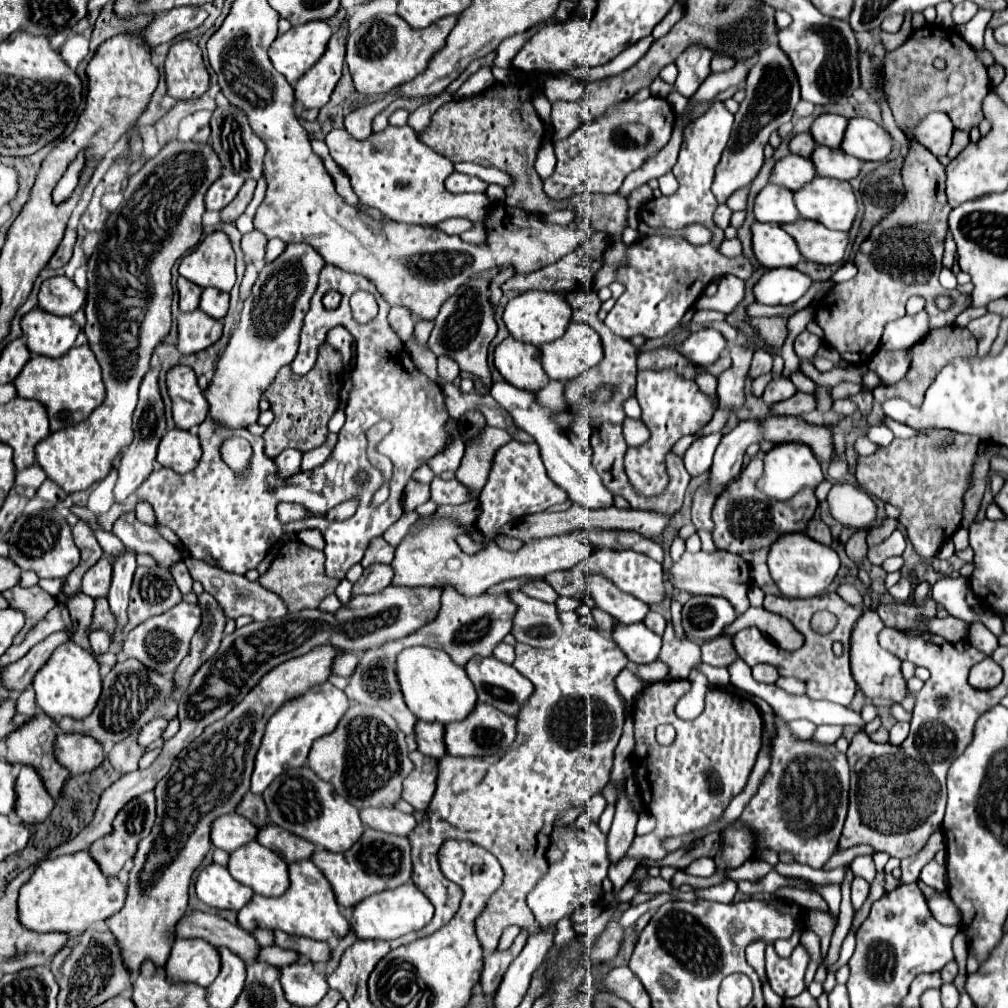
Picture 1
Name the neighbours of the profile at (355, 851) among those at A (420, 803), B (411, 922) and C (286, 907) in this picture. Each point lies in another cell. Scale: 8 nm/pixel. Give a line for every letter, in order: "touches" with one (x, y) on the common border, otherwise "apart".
A: apart
B: touches (379, 891)
C: touches (326, 879)

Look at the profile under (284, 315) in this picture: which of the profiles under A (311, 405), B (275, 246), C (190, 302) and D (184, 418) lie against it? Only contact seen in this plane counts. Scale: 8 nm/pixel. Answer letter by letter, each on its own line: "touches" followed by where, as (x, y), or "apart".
A: touches (274, 378)
B: touches (278, 255)
C: apart
D: touches (207, 402)

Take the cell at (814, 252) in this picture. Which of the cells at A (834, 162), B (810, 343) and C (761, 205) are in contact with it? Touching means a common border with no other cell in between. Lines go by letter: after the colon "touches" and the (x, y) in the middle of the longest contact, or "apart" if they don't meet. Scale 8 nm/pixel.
A: apart
B: apart
C: touches (789, 222)

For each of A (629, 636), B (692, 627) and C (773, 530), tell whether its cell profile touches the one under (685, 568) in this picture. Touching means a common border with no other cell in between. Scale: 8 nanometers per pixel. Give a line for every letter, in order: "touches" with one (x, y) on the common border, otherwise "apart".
A: apart
B: touches (719, 596)
C: touches (727, 551)

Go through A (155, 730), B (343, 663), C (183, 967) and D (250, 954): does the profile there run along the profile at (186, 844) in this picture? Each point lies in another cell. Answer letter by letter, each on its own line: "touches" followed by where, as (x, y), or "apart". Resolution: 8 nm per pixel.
A: apart
B: touches (333, 662)
C: touches (169, 953)
D: touches (178, 922)

